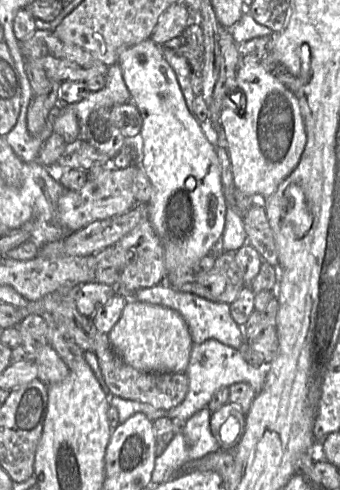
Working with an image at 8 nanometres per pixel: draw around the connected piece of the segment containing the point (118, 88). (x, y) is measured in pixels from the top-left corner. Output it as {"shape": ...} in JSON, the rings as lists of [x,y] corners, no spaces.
{"shape":[[[118,64],[109,66],[105,74],[105,86],[103,89],[91,92],[86,98],[76,104],[68,104],[73,106],[79,122],[80,139],[85,141],[86,124],[89,115],[100,107],[113,107],[120,104],[131,103],[131,94],[128,91],[126,84],[123,80],[122,72]]]}

